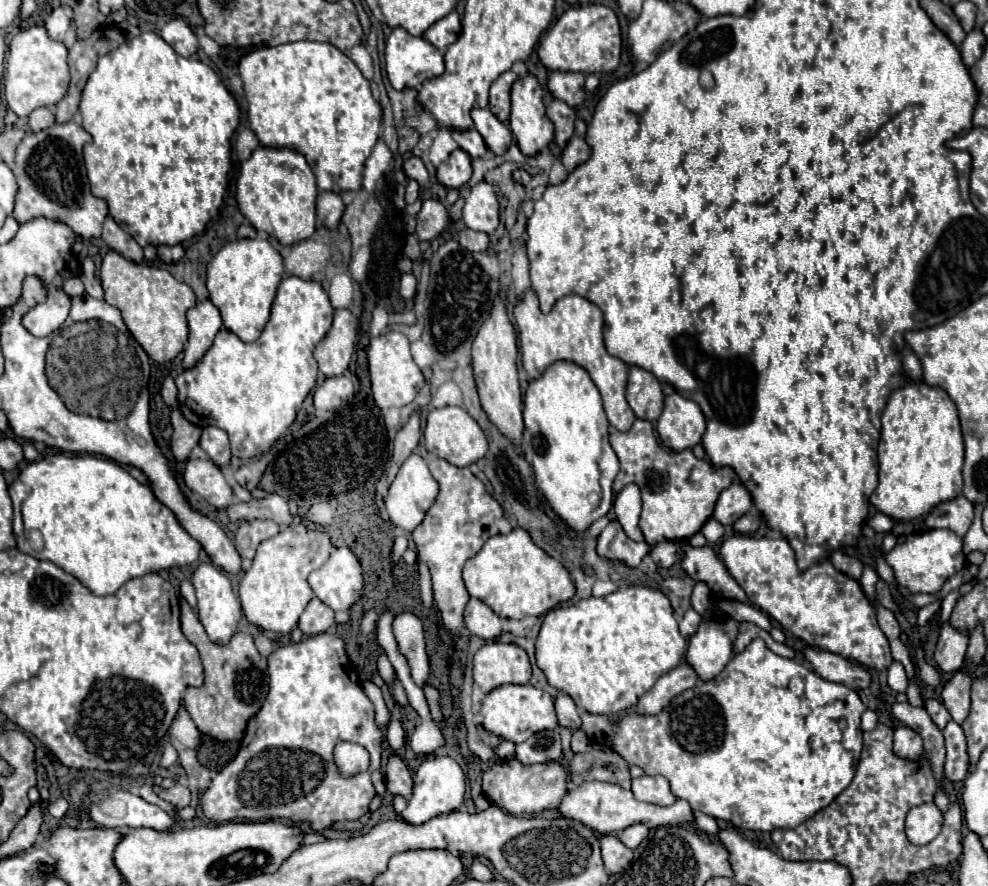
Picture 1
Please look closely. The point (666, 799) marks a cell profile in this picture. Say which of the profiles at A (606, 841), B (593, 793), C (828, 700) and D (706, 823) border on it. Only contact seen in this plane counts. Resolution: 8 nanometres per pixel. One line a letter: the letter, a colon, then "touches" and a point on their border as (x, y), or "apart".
A: apart
B: touches (651, 803)
C: touches (667, 781)
D: apart

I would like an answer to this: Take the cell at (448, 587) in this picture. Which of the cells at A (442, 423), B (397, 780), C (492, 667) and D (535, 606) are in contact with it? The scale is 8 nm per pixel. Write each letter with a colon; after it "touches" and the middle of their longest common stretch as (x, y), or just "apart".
A: touches (451, 463)
B: apart
C: apart
D: touches (469, 559)

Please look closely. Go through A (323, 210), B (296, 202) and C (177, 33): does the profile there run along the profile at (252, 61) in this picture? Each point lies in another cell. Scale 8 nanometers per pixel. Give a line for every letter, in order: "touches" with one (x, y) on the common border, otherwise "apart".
A: touches (330, 191)
B: touches (301, 155)
C: apart

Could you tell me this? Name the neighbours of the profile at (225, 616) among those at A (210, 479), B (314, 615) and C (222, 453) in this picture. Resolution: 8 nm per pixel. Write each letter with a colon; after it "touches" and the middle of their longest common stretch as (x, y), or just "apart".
A: apart
B: apart
C: apart

